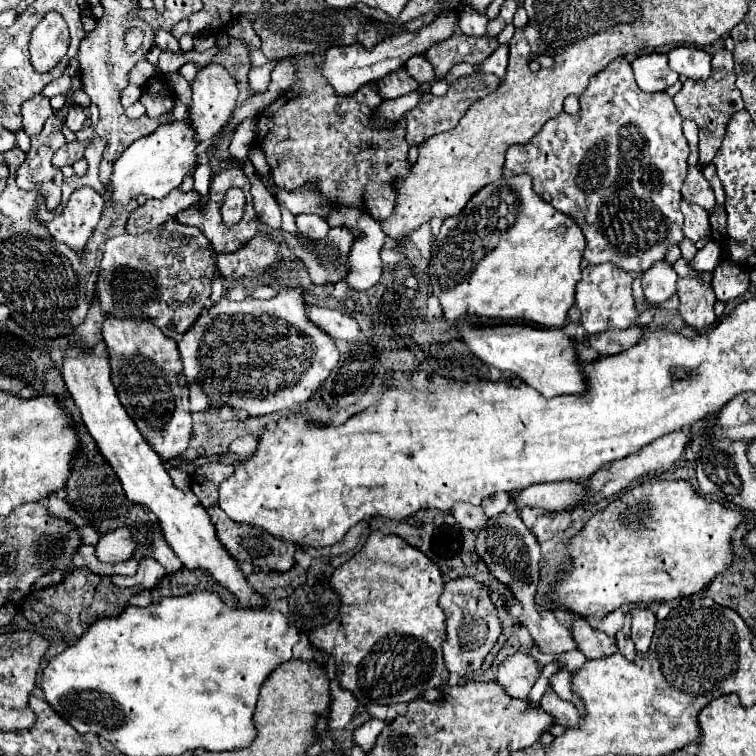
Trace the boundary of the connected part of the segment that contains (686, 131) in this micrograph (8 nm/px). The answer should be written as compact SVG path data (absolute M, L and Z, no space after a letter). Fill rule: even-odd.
M684 120L682 123L682 130L690 149L688 164L698 164L698 126L692 120Z

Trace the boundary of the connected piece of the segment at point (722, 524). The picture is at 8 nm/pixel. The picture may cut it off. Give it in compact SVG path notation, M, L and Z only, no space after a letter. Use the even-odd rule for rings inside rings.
M686 480L642 482L640 486L622 492L604 510L596 512L572 538L568 548L572 556L572 572L556 584L554 598L550 598L550 602L554 606L564 606L582 618L602 620L622 604L670 602L698 594L718 574L732 566L732 534L742 522L744 514L740 510L730 510L718 502L702 498Z

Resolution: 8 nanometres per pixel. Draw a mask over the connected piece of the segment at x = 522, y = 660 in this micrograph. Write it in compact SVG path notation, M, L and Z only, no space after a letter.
M520 648L516 654L508 656L504 664L498 668L496 682L506 688L506 692L514 698L528 698L532 686L540 678L544 666L538 664L526 648Z

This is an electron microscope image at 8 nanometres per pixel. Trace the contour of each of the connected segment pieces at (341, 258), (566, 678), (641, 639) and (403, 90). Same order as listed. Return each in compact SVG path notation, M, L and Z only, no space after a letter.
M330 228L322 240L308 240L290 232L282 232L282 236L292 254L304 262L314 284L336 284L346 278L348 254L354 244L354 236L348 228Z
M560 668L560 672L550 678L550 688L556 692L556 696L560 696L560 698L564 698L564 700L570 700L572 704L576 704L576 708L578 708L578 712L580 712L580 716L582 716L582 714L584 714L584 706L582 706L582 702L574 696L570 680L572 680L572 672Z
M632 608L632 640L636 642L638 652L646 652L654 634L656 614L646 608Z
M398 68L390 74L386 74L384 78L376 80L378 84L378 94L382 98L398 98L398 96L404 96L408 92L414 92L418 90L418 82L406 72L406 68Z

